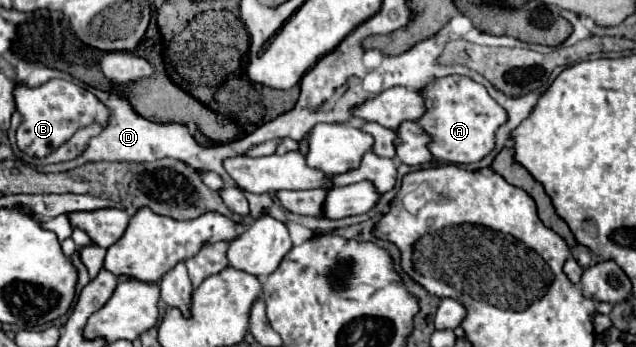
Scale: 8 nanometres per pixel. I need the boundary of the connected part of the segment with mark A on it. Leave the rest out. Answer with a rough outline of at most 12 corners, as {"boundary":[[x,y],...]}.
{"boundary":[[451,75],[423,91],[419,125],[445,163],[495,149],[505,109],[481,83]]}

